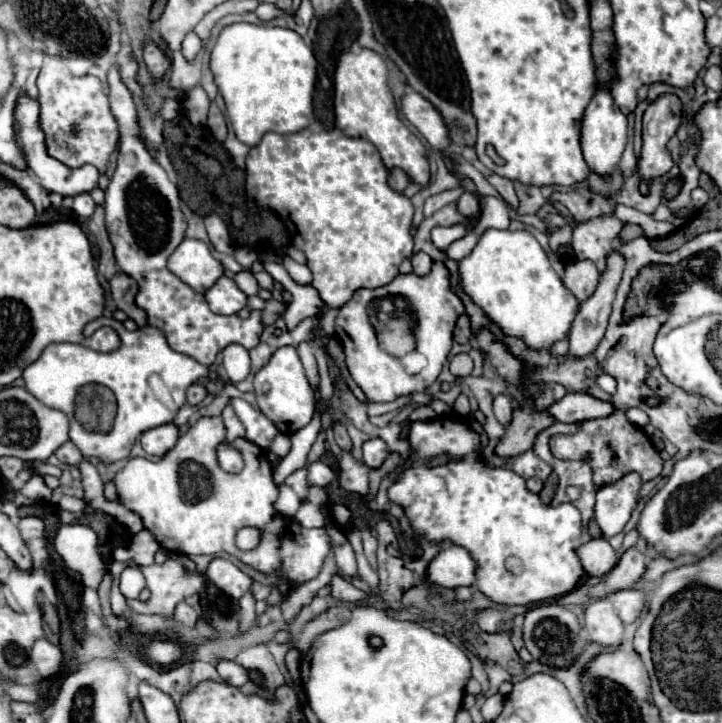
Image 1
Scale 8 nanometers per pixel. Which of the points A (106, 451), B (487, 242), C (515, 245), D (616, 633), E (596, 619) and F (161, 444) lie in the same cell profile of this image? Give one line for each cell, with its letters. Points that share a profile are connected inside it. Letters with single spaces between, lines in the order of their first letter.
A
B C
D E
F

